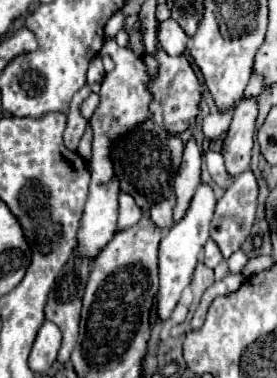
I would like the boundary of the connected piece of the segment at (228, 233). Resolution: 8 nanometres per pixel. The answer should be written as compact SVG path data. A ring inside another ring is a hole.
M246 171L242 175L238 175L226 189L226 193L222 195L222 199L216 203L216 211L214 211L214 219L210 225L210 237L216 241L216 245L220 247L222 255L228 259L234 251L240 249L240 245L246 241L246 237L250 235L252 223L254 223L254 215L256 215L256 197L258 197L258 183L252 171Z

